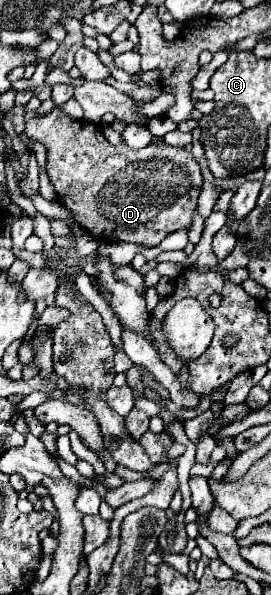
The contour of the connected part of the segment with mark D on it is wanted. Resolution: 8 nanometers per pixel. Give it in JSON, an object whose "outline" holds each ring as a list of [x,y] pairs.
{"outline":[[[61,107],[33,117],[27,121],[25,131],[31,139],[39,141],[47,149],[47,171],[49,179],[55,185],[57,201],[61,201],[75,221],[87,229],[97,239],[107,241],[133,241],[143,243],[145,247],[157,247],[169,233],[191,227],[191,217],[197,207],[197,197],[201,191],[203,175],[195,157],[179,147],[147,145],[143,149],[127,149],[127,145],[113,147],[101,133],[101,127],[95,123],[69,117]]]}

